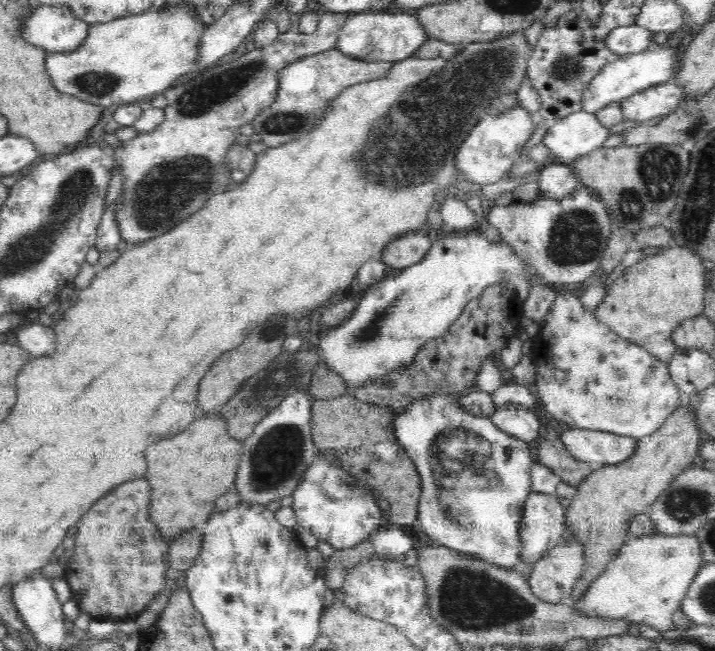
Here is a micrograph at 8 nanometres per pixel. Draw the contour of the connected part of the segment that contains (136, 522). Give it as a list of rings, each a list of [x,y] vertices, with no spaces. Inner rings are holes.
[[[138,478],[116,486],[110,493],[98,499],[78,522],[78,532],[74,537],[74,555],[65,566],[65,578],[70,585],[72,599],[78,602],[80,611],[88,613],[94,619],[113,622],[131,620],[136,623],[137,617],[158,592],[172,584],[174,575],[168,561],[166,543],[160,538],[157,527],[150,519],[152,494],[148,484],[146,480]]]

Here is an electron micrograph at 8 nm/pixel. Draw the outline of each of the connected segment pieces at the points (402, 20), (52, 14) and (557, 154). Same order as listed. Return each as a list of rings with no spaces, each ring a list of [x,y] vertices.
[[[363,11],[350,16],[338,37],[335,48],[345,56],[363,62],[400,62],[413,57],[418,48],[428,39],[418,18],[406,12]]]
[[[36,5],[25,17],[21,36],[50,53],[75,52],[91,26],[76,18],[68,7]]]
[[[582,110],[558,119],[548,128],[542,143],[550,150],[547,162],[570,164],[603,146],[611,130],[601,126],[594,113]]]

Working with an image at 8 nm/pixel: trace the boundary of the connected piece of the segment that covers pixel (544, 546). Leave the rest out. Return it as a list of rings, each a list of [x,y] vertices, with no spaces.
[[[532,492],[524,504],[524,514],[520,525],[520,539],[522,539],[522,556],[521,563],[535,563],[548,554],[548,550],[554,549],[567,534],[565,529],[566,510],[561,506],[560,497],[555,495],[541,494]]]

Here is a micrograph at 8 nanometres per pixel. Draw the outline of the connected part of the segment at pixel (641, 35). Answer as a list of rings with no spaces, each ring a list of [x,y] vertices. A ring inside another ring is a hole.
[[[636,24],[620,26],[608,34],[605,43],[618,56],[640,54],[655,43],[652,41],[653,35],[654,33]]]

